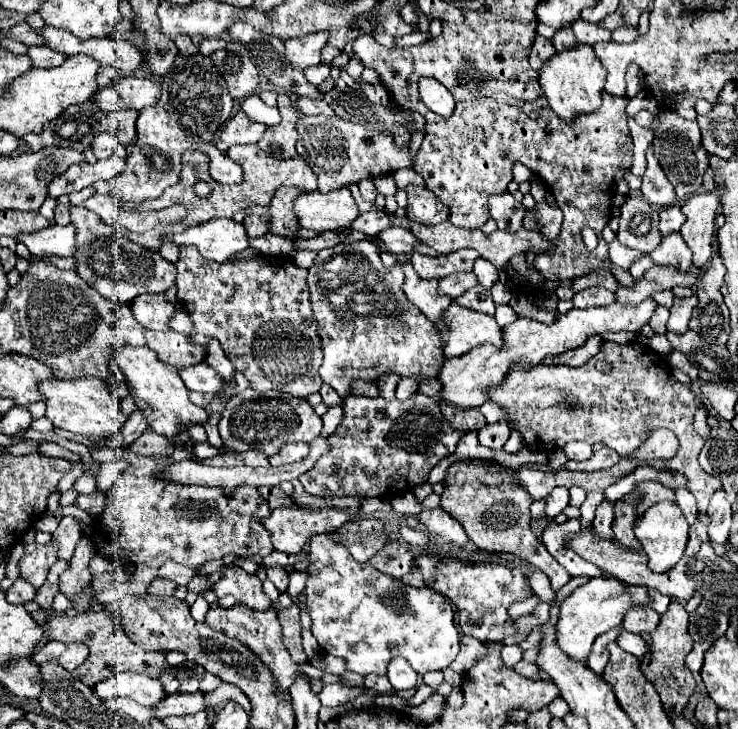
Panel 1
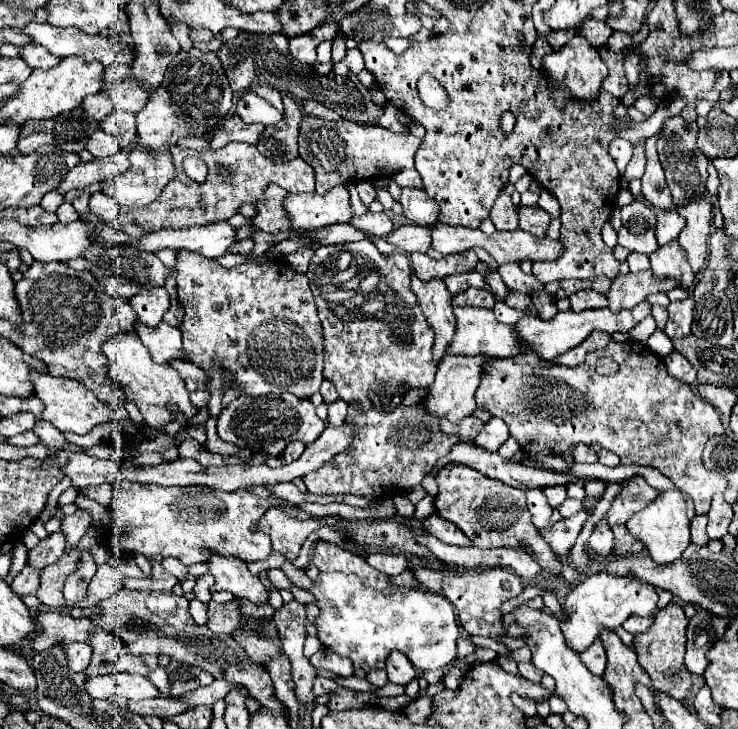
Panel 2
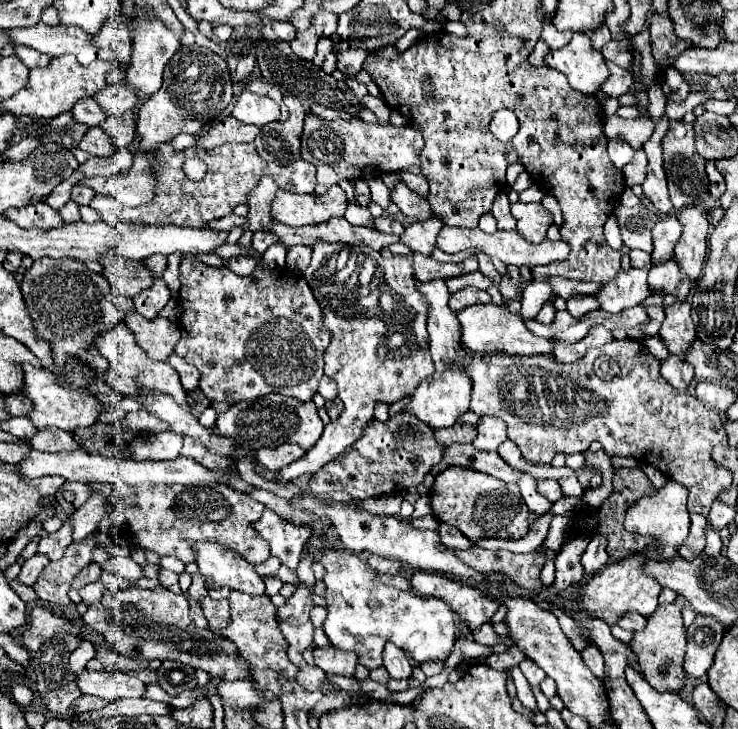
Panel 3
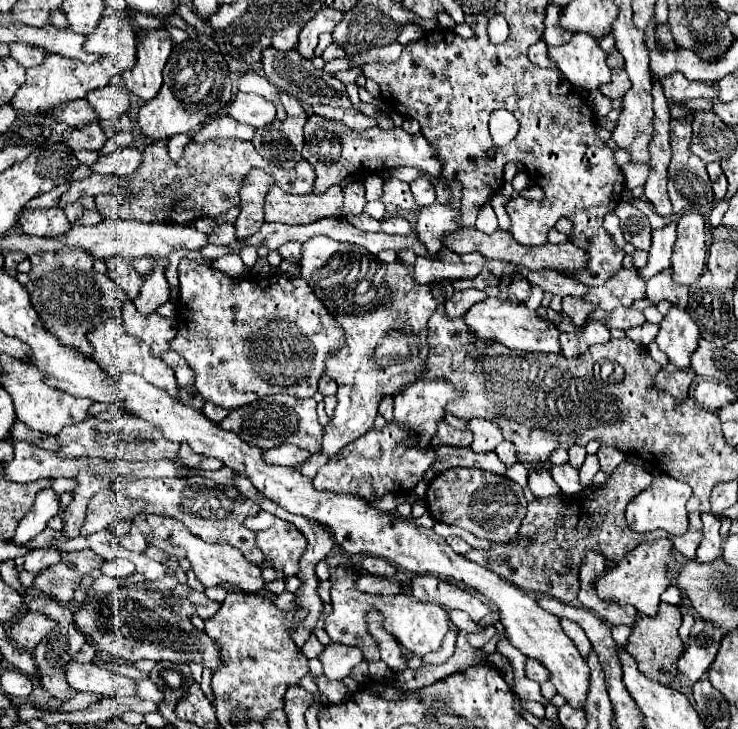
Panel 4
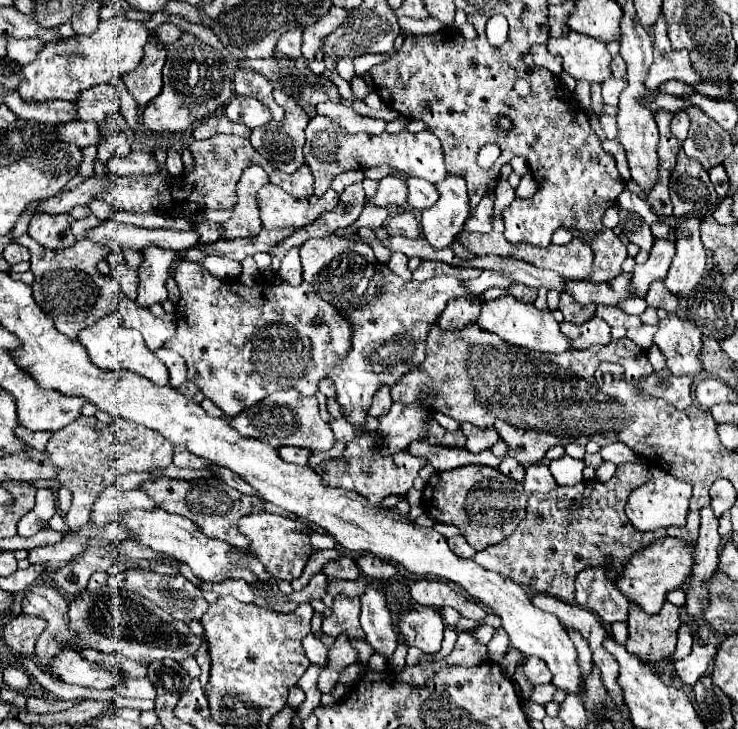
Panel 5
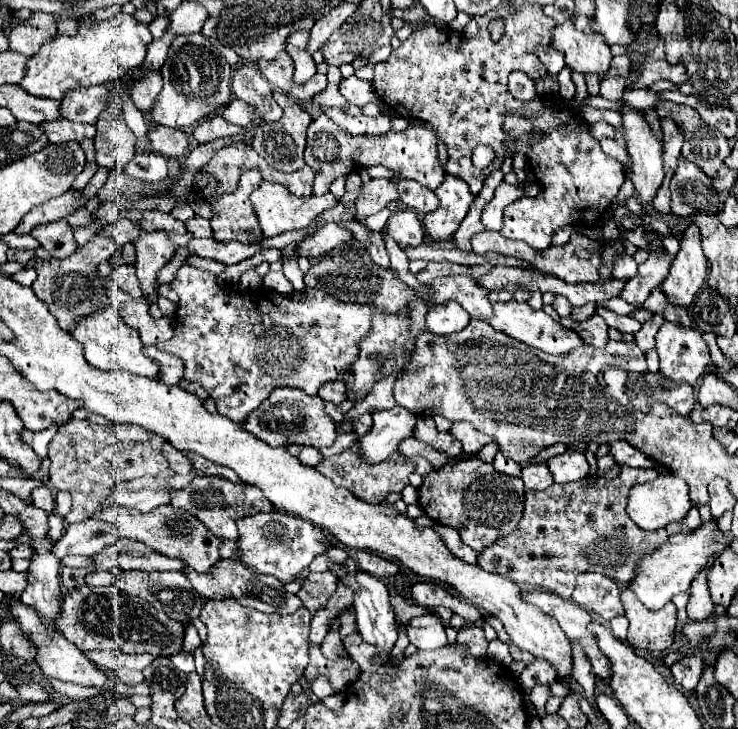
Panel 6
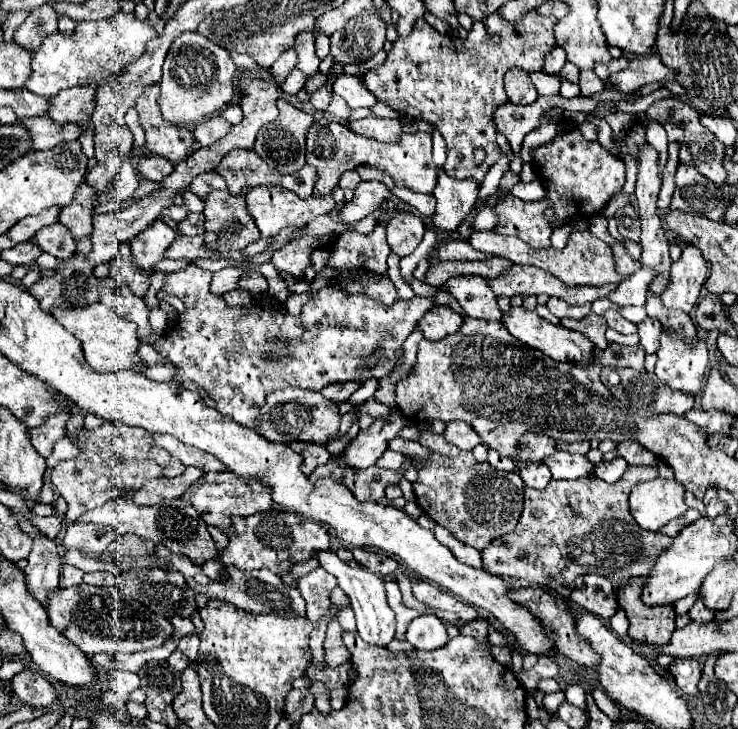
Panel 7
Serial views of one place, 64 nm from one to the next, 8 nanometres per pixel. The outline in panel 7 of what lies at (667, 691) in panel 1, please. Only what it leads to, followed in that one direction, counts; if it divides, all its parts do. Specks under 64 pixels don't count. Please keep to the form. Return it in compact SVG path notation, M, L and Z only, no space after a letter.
M636 578L616 590L616 598L620 608L626 612L630 620L628 636L638 642L648 644L666 644L674 632L674 606L648 606L640 600L640 590L644 588L644 580Z

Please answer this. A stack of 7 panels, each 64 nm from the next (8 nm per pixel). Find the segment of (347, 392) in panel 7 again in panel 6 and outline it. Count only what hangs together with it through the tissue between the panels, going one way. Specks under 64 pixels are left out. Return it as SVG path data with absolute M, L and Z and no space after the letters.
M336 380L336 382L326 382L318 394L322 396L322 400L326 402L332 402L332 404L342 404L344 400L344 382Z

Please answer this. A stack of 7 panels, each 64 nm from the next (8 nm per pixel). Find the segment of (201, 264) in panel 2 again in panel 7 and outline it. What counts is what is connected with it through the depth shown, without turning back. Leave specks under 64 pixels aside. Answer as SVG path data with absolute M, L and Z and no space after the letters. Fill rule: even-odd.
M186 266L184 270L176 274L168 274L164 278L162 292L176 296L184 302L186 312L178 316L176 324L158 340L154 342L154 348L172 364L176 364L176 382L192 380L198 386L202 386L208 396L216 402L216 410L222 416L230 416L238 424L244 424L248 428L256 428L256 420L260 420L260 408L264 406L264 400L270 392L282 390L288 386L298 388L312 388L322 390L324 386L332 382L344 382L344 380L360 380L376 378L382 380L390 376L396 368L396 364L404 358L402 344L416 328L416 322L436 306L434 296L414 296L412 300L398 298L394 304L382 304L368 294L348 294L340 286L326 286L322 288L308 304L302 306L302 312L296 320L284 306L274 304L274 310L266 310L260 302L252 302L246 308L230 310L220 296L214 296L210 292L210 280L212 274L208 270L202 270L198 266ZM384 338L396 340L394 358L388 360L380 354L380 342ZM368 356L376 356L376 368L372 372L364 372L362 364Z

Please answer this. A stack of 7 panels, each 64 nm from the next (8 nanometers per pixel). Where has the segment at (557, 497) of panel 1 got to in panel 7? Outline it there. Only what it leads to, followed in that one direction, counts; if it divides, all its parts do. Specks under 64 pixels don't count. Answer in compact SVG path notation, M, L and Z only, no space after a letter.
M544 462L524 466L524 468L520 470L520 476L522 476L522 480L524 480L526 486L538 488L538 490L542 490L542 488L550 482L550 478L552 478L552 476L550 476L550 470L548 470L548 466L546 466Z

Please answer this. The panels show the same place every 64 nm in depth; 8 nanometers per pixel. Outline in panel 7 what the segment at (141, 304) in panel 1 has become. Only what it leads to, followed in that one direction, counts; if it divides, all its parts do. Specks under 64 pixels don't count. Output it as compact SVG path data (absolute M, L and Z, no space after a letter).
M154 220L146 230L142 230L130 240L134 262L146 274L150 274L150 268L164 258L162 254L174 238L176 238L176 232L168 224L164 224L162 220Z

